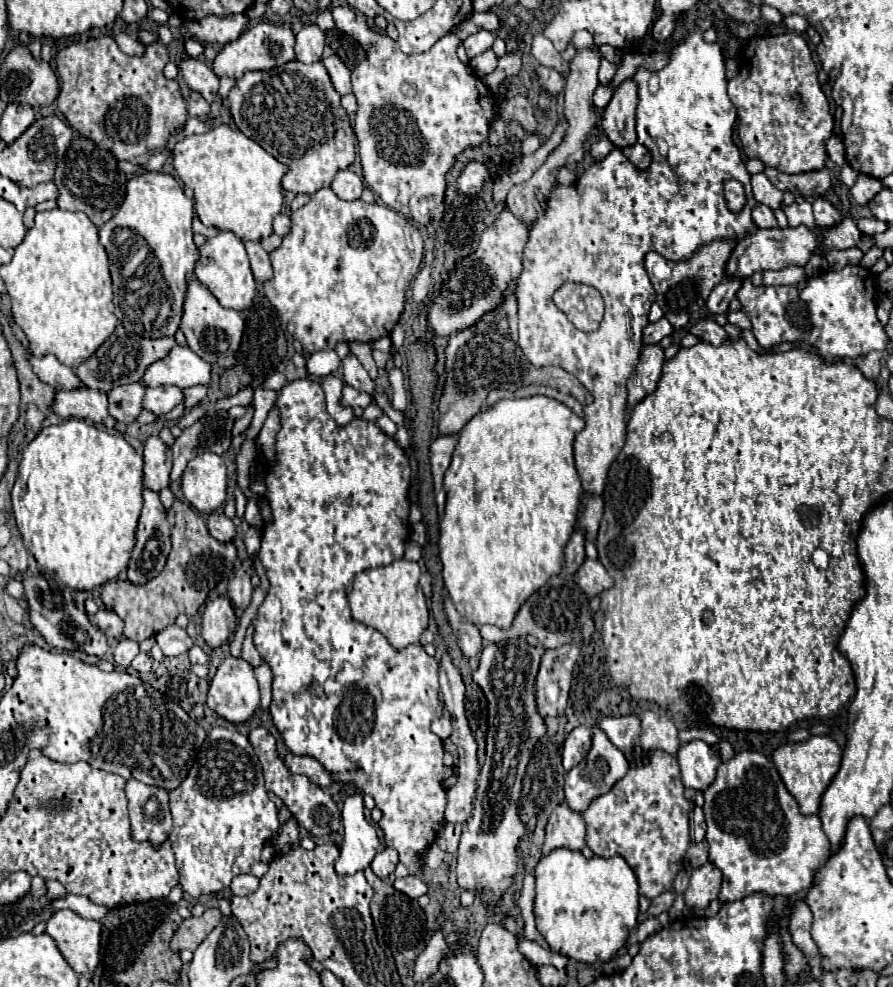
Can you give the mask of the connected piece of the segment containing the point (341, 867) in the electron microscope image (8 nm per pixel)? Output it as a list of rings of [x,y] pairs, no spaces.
[[[349,786],[353,796],[347,796],[343,802],[343,844],[341,854],[335,862],[335,870],[339,874],[355,874],[359,870],[365,870],[379,846],[375,826],[369,822],[369,818],[363,814],[363,800],[361,790],[355,786]]]

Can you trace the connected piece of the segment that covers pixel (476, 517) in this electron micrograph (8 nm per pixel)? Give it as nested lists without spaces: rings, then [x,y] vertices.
[[[531,396],[531,398],[519,398],[519,400],[499,400],[495,406],[479,412],[475,418],[471,418],[463,430],[461,430],[461,438],[459,438],[459,452],[457,448],[453,450],[453,460],[451,466],[445,472],[443,478],[443,488],[447,492],[447,508],[445,508],[445,518],[441,518],[439,530],[441,530],[441,538],[439,538],[439,550],[441,550],[441,560],[443,560],[443,578],[445,578],[445,588],[449,590],[449,596],[455,604],[455,608],[459,610],[459,614],[463,618],[467,618],[473,624],[493,624],[497,628],[507,630],[513,624],[513,618],[517,614],[517,610],[523,606],[523,602],[537,592],[541,586],[545,586],[549,582],[551,576],[559,574],[563,564],[565,564],[565,556],[563,556],[563,548],[569,542],[575,524],[577,524],[577,512],[579,512],[579,500],[581,500],[581,480],[575,468],[575,460],[573,460],[573,440],[575,434],[585,426],[585,420],[581,420],[573,410],[569,410],[565,404],[547,398],[547,396]]]

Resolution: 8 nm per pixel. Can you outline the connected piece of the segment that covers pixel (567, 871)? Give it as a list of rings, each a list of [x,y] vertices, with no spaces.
[[[557,848],[545,858],[539,860],[535,868],[537,878],[537,896],[535,896],[535,922],[539,934],[547,940],[553,952],[573,958],[585,964],[597,964],[611,960],[619,948],[629,938],[629,930],[638,925],[639,892],[638,881],[629,868],[629,864],[615,856],[615,858],[585,858],[581,852]]]

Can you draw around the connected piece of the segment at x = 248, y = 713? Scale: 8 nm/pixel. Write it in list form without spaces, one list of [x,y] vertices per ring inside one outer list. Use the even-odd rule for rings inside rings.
[[[225,658],[221,666],[217,668],[211,684],[209,684],[209,696],[207,696],[207,706],[217,712],[221,718],[233,724],[247,722],[255,716],[255,710],[259,708],[259,686],[253,676],[253,668],[249,662],[243,658]]]

